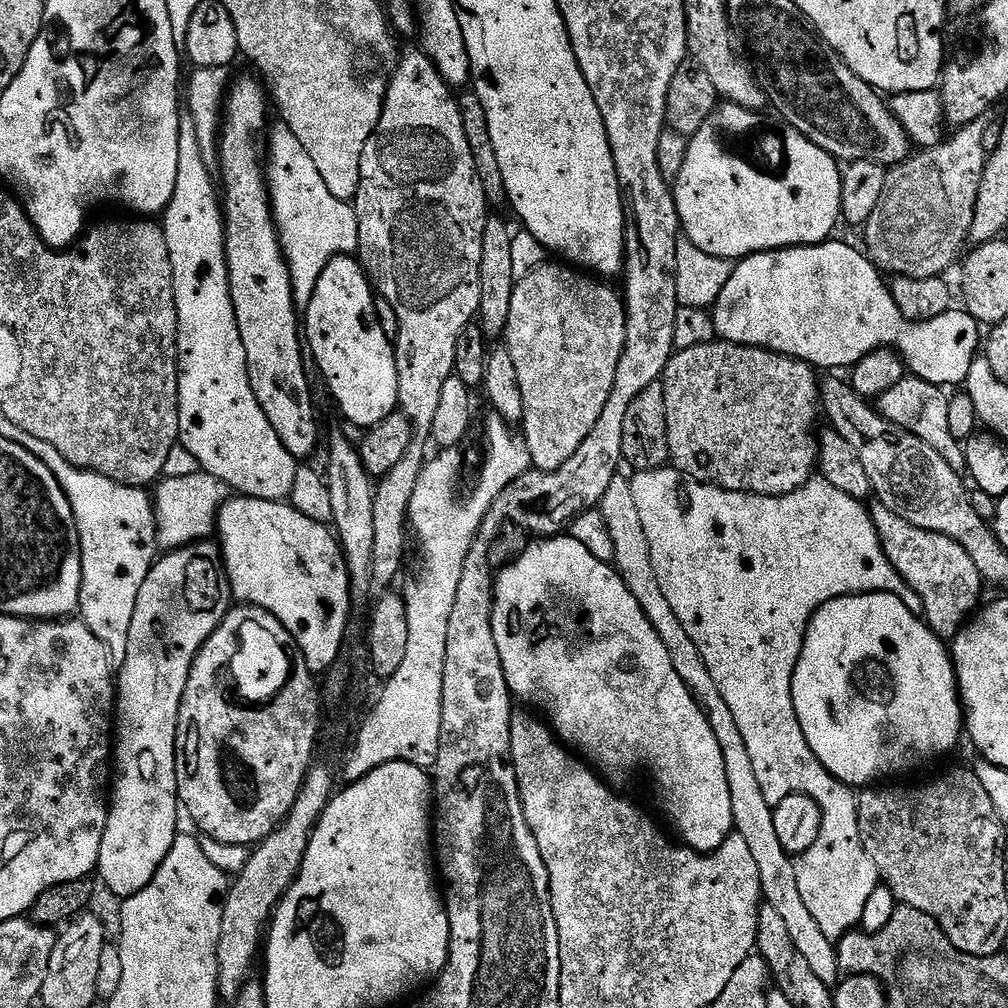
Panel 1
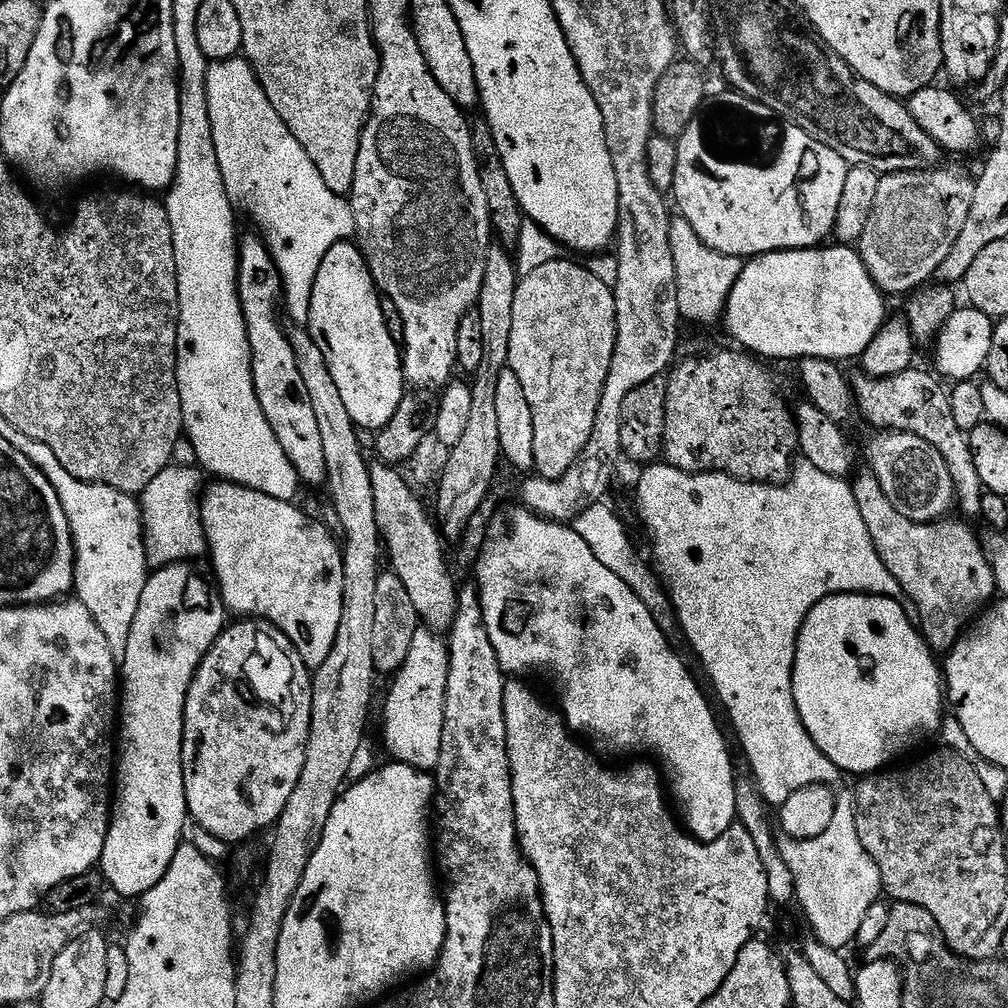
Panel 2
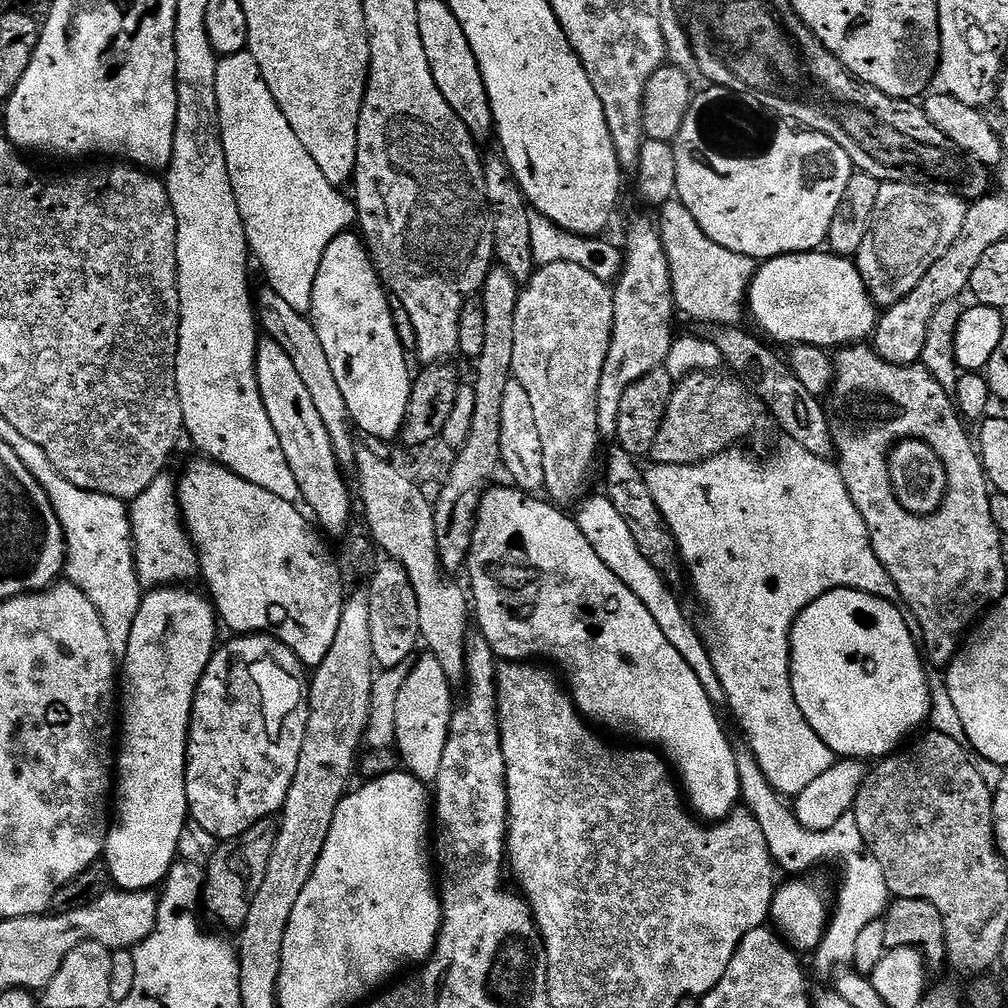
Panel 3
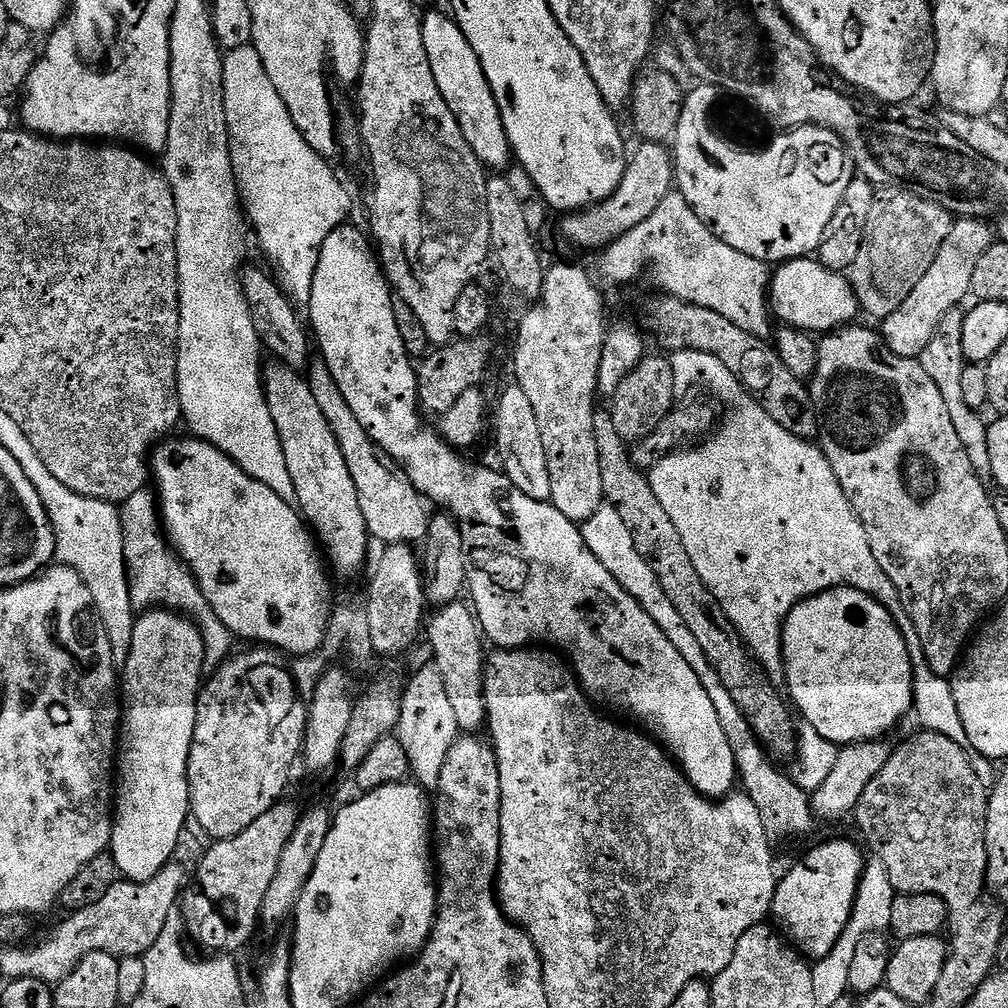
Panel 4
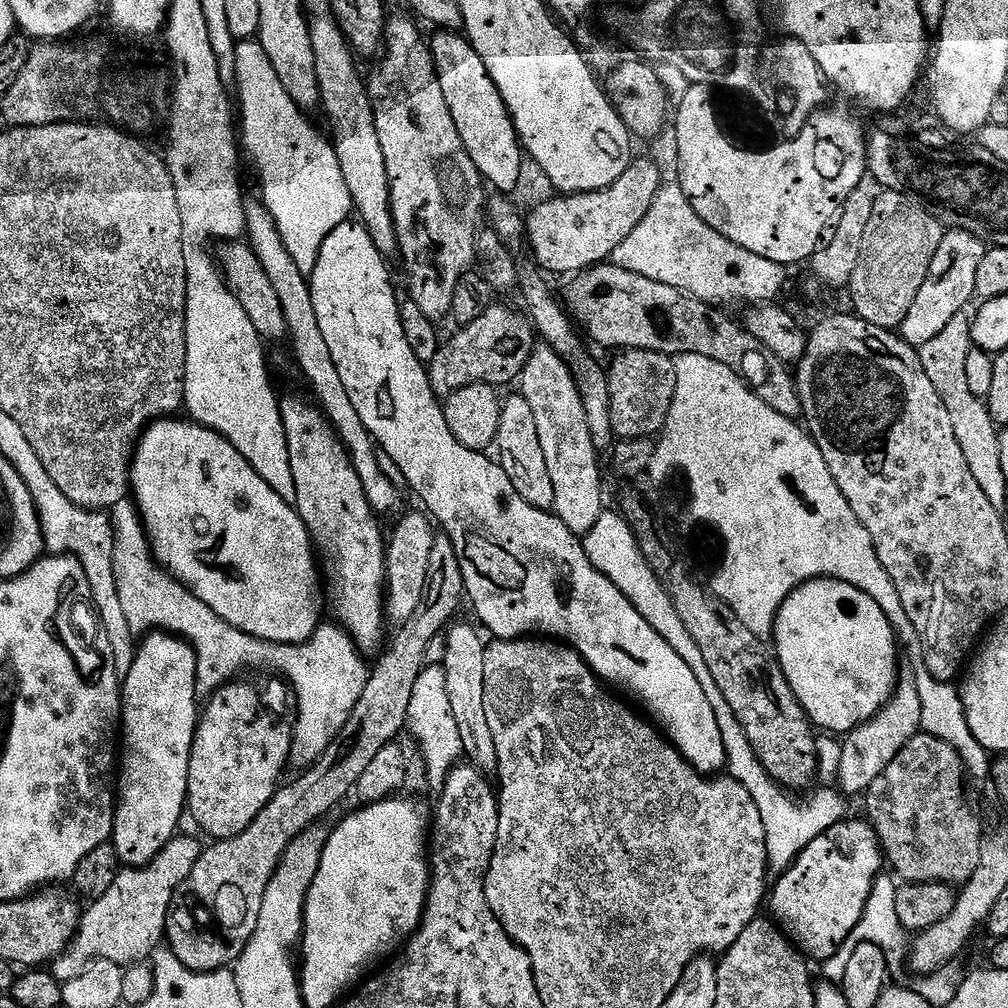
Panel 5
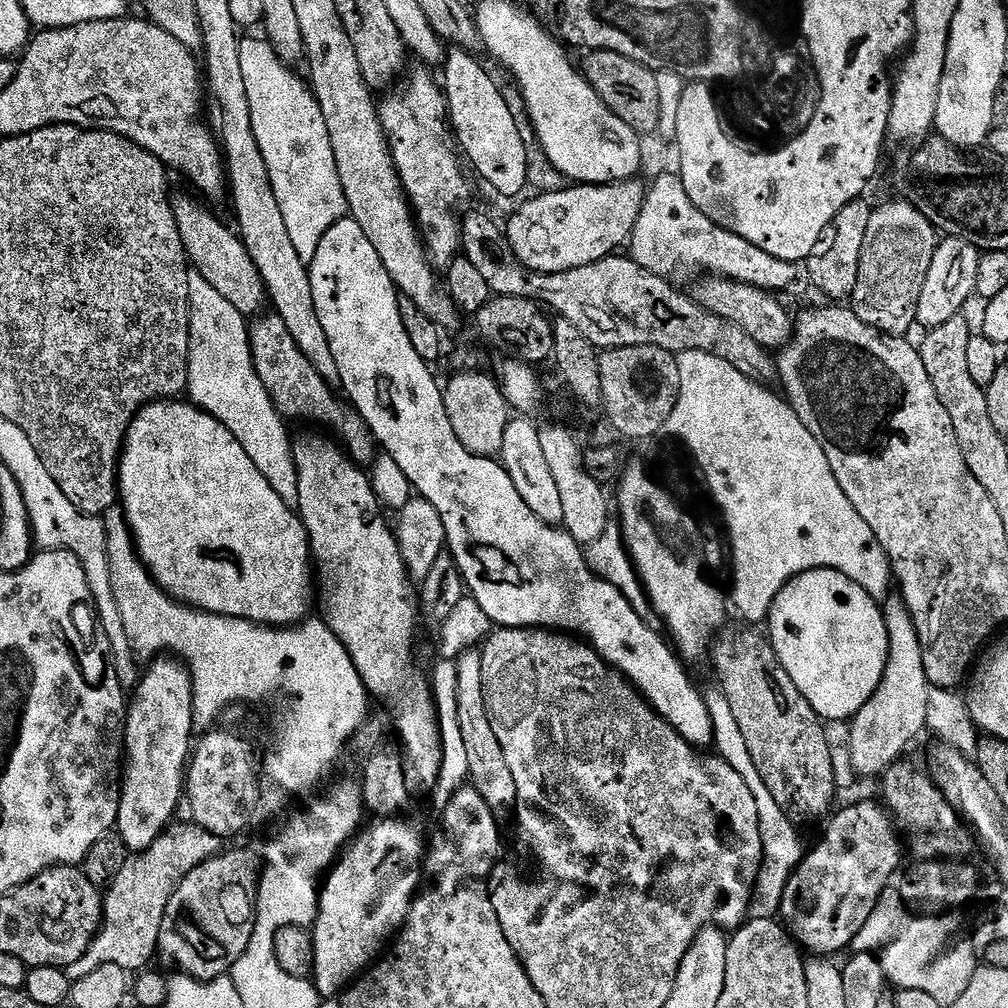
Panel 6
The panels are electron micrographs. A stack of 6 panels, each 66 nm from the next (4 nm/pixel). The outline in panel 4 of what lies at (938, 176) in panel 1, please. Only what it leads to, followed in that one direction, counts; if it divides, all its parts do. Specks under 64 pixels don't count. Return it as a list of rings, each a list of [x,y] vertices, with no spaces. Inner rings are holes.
[[[904,186],[881,187],[874,198],[874,207],[870,209],[870,219],[866,222],[862,250],[858,250],[858,258],[854,258],[854,266],[850,270],[850,283],[859,311],[863,315],[865,312],[873,316],[876,322],[883,322],[890,314],[894,314],[894,310],[906,302],[910,290],[918,286],[921,278],[926,278],[926,270],[930,270],[934,258],[938,258],[938,250],[942,250],[942,242],[946,242],[946,234],[950,234],[953,223],[952,213],[917,191]]]

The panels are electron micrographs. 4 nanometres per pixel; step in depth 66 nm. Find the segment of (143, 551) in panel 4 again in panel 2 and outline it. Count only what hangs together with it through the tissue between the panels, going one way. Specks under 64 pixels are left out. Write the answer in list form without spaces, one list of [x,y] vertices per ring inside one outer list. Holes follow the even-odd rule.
[[[169,466],[162,470],[146,486],[146,490],[139,493],[140,517],[144,523],[144,550],[149,565],[153,569],[165,568],[171,564],[182,564],[185,562],[196,562],[199,556],[209,555],[208,539],[204,533],[204,521],[200,519],[200,505],[198,497],[202,492],[202,483],[198,471],[191,467]]]

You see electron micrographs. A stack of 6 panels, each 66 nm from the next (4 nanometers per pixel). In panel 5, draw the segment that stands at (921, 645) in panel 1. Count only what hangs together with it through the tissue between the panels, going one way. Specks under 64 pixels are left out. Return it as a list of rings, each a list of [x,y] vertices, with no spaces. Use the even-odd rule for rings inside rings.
[[[811,580],[799,584],[786,602],[782,602],[776,616],[775,640],[774,655],[794,690],[796,701],[803,706],[817,729],[828,731],[825,733],[847,734],[854,731],[858,725],[865,724],[883,710],[896,688],[898,641],[892,623],[870,594],[841,580]]]

